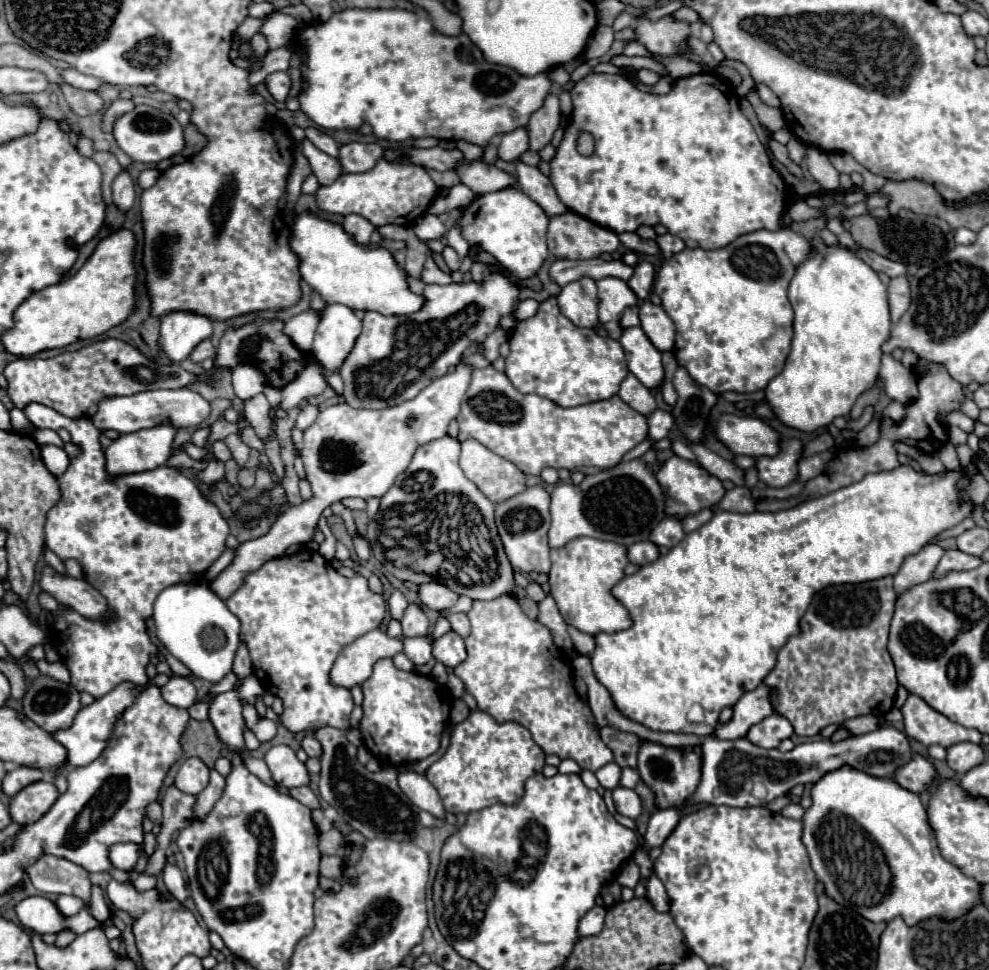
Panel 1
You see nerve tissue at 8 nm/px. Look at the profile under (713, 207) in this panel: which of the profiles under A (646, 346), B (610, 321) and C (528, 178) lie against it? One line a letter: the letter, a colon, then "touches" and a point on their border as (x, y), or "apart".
A: apart
B: apart
C: touches (556, 193)

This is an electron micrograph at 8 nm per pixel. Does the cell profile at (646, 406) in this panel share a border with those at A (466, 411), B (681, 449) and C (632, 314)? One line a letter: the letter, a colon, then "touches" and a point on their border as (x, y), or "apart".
A: touches (630, 406)
B: apart
C: apart

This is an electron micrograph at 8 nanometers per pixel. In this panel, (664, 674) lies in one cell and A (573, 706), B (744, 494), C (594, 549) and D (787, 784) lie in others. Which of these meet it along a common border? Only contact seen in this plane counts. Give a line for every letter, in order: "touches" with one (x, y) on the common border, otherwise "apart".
A: apart
B: touches (736, 511)
C: touches (624, 606)
D: touches (635, 720)

